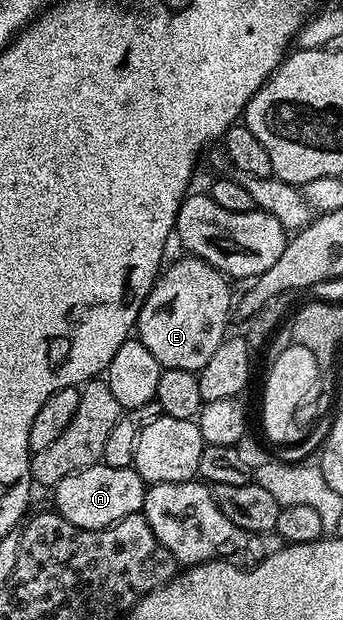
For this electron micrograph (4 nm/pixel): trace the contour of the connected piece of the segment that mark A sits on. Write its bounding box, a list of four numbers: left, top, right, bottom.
[53,463,148,529]

